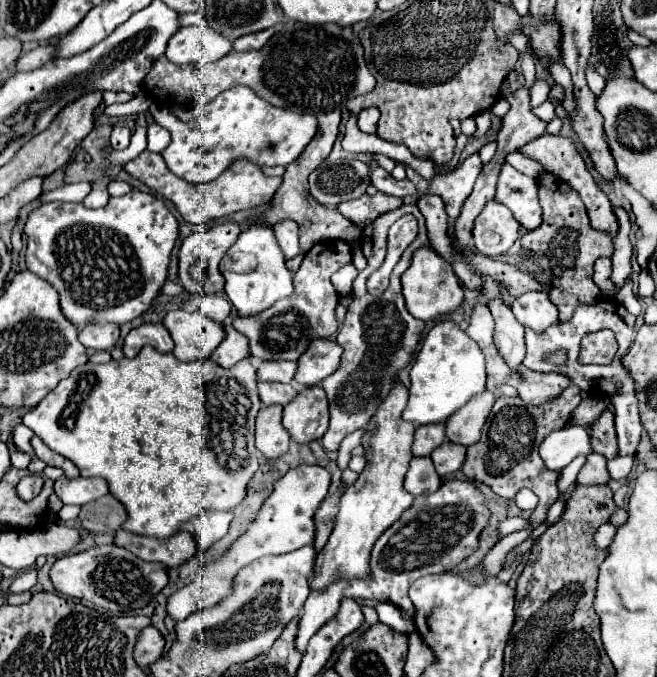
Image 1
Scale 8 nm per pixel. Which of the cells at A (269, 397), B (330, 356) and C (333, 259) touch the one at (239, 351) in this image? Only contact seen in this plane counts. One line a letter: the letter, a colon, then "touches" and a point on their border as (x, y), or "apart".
A: apart
B: apart
C: touches (243, 335)

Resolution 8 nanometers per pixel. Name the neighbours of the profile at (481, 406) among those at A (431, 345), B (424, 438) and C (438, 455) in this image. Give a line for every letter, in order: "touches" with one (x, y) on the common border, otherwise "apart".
A: touches (465, 403)
B: touches (445, 429)
C: touches (456, 443)

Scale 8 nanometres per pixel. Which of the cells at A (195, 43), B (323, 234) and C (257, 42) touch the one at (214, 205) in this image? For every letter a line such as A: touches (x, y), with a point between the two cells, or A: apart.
A: apart
B: touches (277, 189)
C: apart

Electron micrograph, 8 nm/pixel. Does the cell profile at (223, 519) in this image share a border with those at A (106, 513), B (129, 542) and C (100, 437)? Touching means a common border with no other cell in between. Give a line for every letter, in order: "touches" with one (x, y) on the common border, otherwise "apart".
A: apart
B: touches (193, 535)
C: touches (209, 509)

